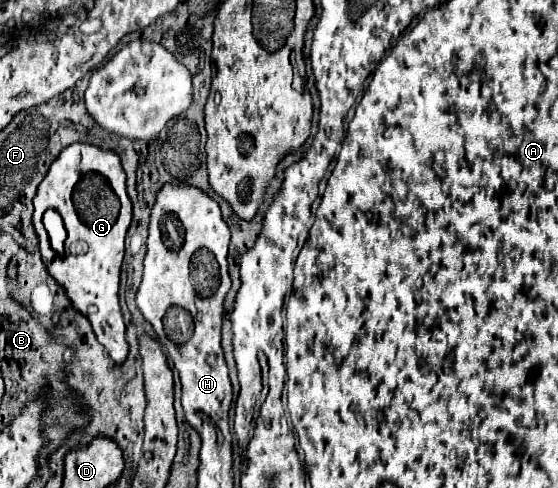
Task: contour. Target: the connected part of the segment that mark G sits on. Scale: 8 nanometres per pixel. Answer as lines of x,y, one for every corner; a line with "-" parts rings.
72,143
60,151
44,181
38,185
32,219
36,233
42,233
42,213
48,207
60,211
68,233
66,255
64,259
56,259
52,247
40,247
42,261
48,273
64,287
74,309
90,321
96,339
104,345
114,363
122,363
128,355
126,325
118,303
124,235
132,219
132,203
124,181
126,175
118,153
104,151
90,143

